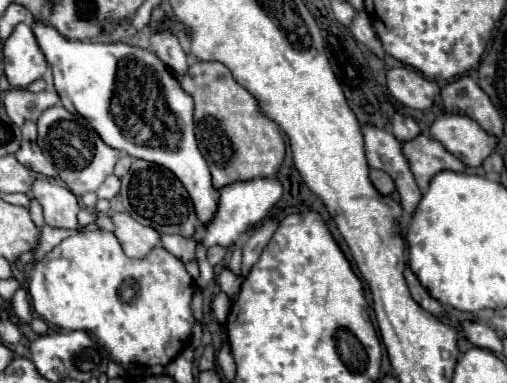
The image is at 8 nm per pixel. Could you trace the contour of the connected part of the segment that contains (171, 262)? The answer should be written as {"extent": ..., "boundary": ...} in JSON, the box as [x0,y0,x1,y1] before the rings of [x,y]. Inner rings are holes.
{"extent":[28,229,196,367],"boundary":[[[102,229],[66,237],[42,261],[36,261],[28,281],[32,307],[42,319],[62,329],[86,331],[98,345],[108,349],[110,357],[118,365],[134,363],[144,367],[168,365],[172,357],[184,349],[192,325],[196,323],[190,309],[194,291],[196,285],[184,269],[184,263],[164,247],[154,247],[144,259],[130,259],[120,249],[116,235]]]}

